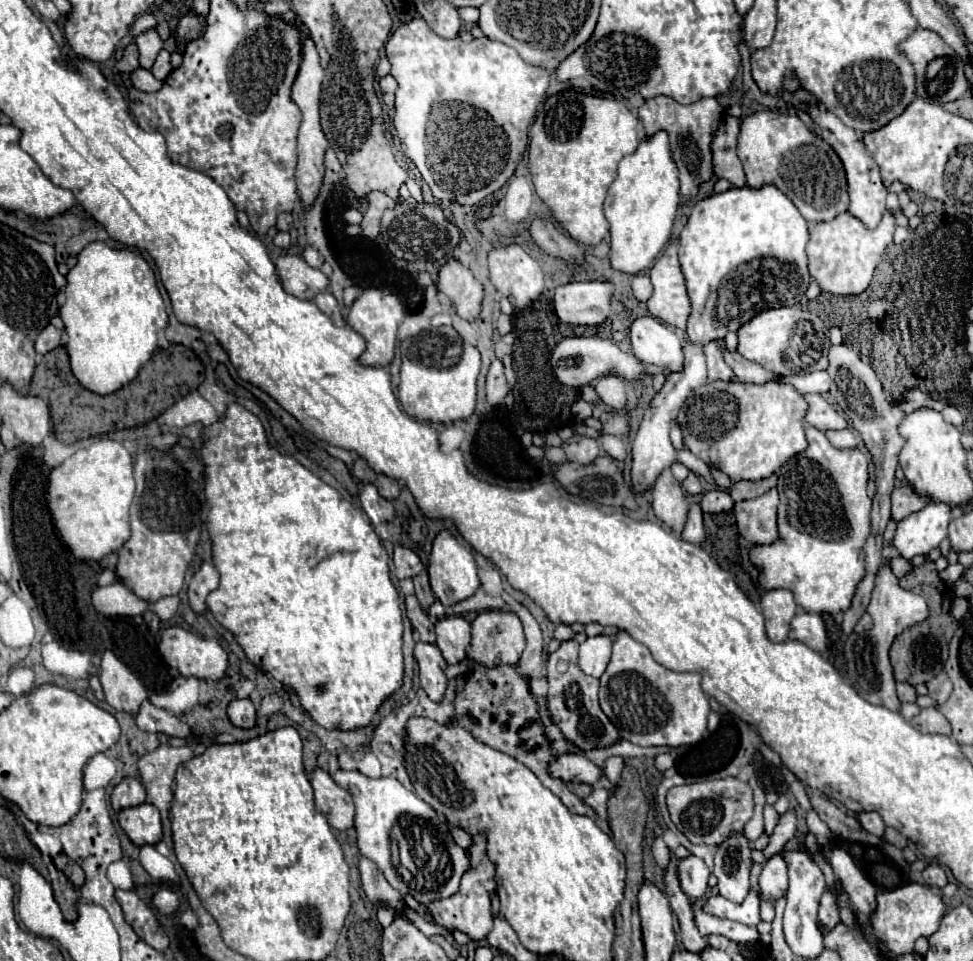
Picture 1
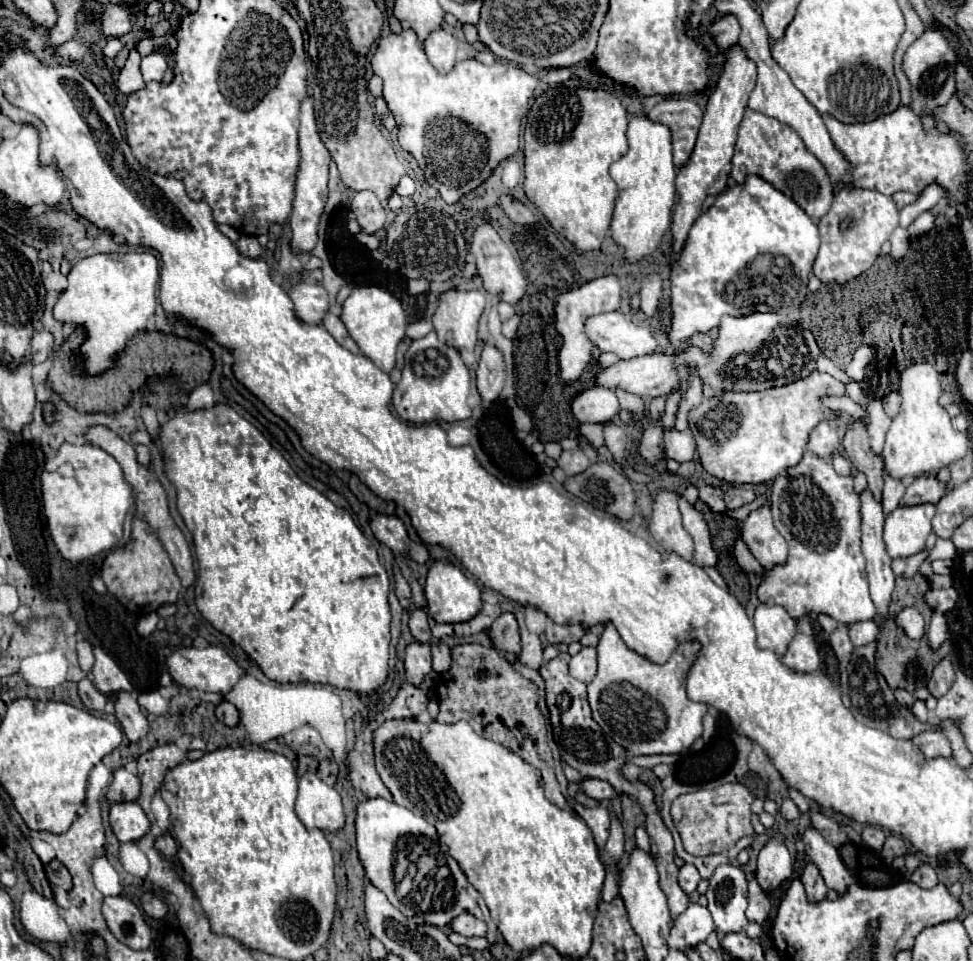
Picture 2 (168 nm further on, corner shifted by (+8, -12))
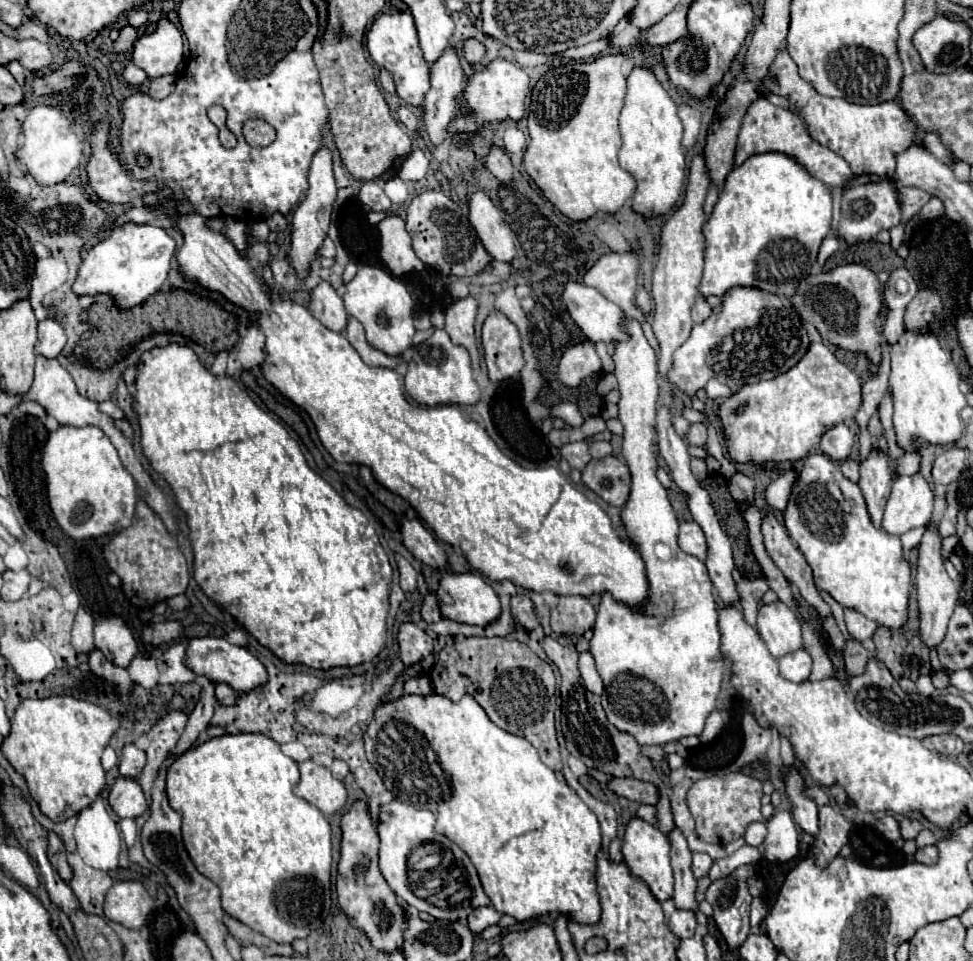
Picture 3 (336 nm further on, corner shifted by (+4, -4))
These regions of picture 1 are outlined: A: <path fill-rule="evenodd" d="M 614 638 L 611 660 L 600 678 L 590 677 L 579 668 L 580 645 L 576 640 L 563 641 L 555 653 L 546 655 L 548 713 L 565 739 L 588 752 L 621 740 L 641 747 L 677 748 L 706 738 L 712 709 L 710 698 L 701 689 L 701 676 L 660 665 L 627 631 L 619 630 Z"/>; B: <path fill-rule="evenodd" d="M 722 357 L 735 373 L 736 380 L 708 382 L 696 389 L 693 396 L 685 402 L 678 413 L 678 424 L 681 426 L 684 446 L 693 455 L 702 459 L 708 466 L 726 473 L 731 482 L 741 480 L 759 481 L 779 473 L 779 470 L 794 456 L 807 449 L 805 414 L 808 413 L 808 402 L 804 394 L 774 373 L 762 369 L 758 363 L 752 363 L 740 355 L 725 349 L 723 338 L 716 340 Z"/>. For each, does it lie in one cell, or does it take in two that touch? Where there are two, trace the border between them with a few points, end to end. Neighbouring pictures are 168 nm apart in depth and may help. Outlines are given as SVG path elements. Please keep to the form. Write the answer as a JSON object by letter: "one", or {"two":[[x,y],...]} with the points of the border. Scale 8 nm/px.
{"A":{"two":[[600,678],[597,691],[600,709],[612,722],[621,739]]},"B":{"two":[[777,378],[760,383],[736,380]]}}

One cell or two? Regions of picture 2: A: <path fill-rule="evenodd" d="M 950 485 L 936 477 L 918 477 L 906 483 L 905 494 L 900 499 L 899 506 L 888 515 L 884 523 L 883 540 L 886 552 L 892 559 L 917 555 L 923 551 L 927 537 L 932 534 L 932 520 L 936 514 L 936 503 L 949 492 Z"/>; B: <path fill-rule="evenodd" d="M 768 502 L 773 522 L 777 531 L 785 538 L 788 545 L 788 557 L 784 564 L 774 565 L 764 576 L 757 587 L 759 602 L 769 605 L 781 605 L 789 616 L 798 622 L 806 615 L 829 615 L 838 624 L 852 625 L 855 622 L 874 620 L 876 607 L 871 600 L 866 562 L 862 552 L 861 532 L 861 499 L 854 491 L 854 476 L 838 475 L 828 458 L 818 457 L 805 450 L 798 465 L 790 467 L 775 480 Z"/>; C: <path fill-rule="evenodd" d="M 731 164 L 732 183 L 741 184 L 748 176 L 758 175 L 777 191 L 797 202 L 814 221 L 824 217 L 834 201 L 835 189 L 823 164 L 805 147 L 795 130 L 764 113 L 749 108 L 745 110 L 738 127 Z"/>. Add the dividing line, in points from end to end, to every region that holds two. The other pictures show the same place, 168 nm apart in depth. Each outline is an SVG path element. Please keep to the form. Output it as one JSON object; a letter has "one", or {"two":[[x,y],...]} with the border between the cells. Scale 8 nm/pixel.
{"A":{"two":[[935,505],[930,502],[924,502],[921,504],[899,506]]},"B":"one","C":"one"}

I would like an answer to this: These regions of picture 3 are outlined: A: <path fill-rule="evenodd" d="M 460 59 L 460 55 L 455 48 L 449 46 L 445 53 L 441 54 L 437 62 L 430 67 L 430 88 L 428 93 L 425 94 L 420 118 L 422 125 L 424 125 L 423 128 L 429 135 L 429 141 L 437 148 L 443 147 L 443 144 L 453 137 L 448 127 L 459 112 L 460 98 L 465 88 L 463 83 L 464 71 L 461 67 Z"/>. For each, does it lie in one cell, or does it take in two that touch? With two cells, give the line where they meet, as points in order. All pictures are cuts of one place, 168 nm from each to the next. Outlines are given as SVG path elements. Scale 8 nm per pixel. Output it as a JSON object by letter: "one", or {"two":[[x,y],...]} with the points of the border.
{"A":"one"}

